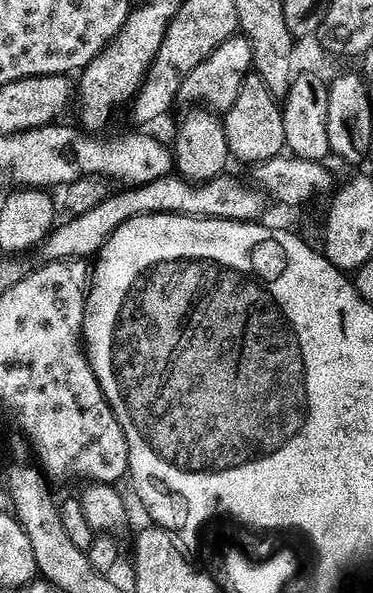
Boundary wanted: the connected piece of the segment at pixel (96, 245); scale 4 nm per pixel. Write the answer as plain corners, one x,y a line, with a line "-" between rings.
168,176
144,186
120,189
120,194
108,193
104,201
97,204
92,211
72,217
64,226
62,223
51,231
51,236
45,243
46,261
50,263
94,259
122,226
141,216
181,214
184,218
220,218
230,222
255,222
262,219
259,217
267,210
263,203
264,195
258,189
255,191
253,187
246,186
241,179
229,177
218,177
210,182
193,182
182,176

